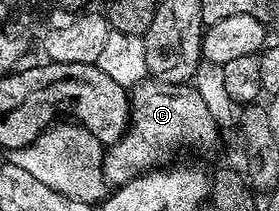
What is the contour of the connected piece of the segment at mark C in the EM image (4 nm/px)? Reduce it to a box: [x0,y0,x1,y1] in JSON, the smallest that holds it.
[101,80,223,187]

